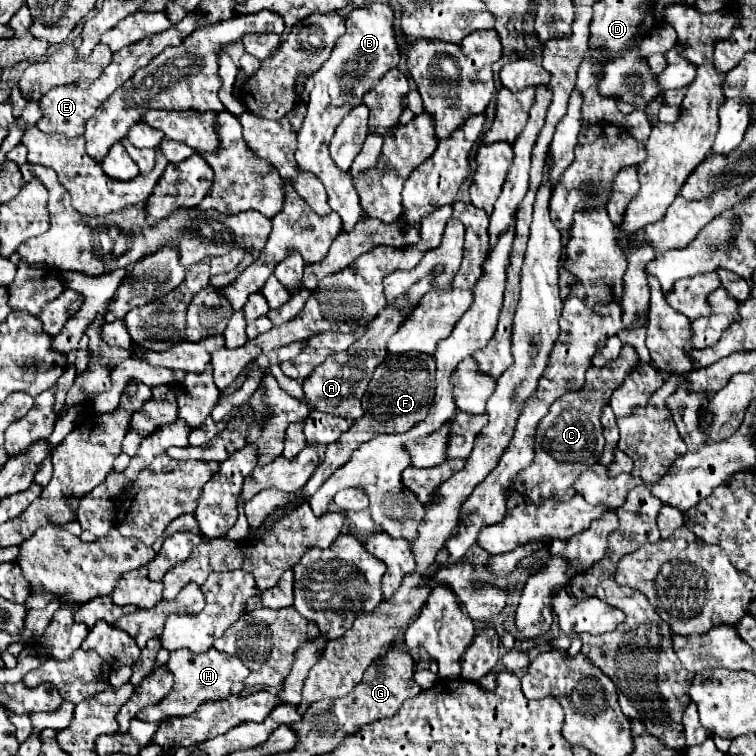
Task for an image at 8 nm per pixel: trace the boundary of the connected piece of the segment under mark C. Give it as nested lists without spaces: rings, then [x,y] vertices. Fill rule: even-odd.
[[[624,345],[620,357],[606,367],[594,367],[586,371],[586,383],[580,391],[566,393],[552,403],[548,415],[540,421],[536,431],[536,461],[516,477],[516,491],[526,495],[530,501],[538,503],[542,499],[570,501],[574,491],[574,481],[596,465],[604,451],[604,433],[602,433],[602,409],[608,405],[614,389],[640,365],[640,357],[632,345]]]

